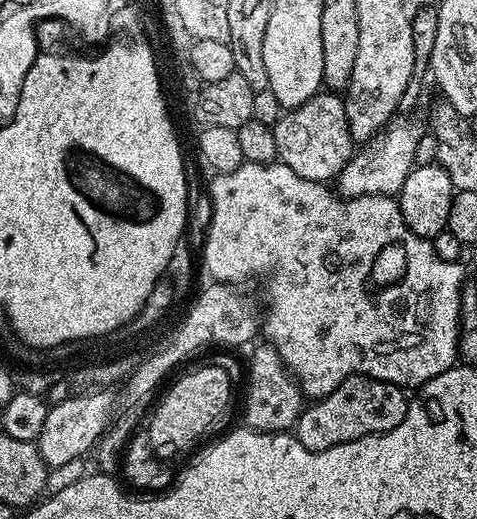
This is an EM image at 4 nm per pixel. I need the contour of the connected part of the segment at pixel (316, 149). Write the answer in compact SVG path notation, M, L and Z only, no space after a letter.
M319 92L294 110L288 110L272 127L278 158L304 180L329 183L349 164L356 150L346 115L345 101L337 93Z

